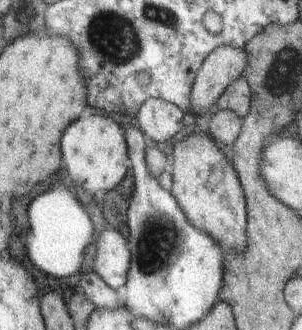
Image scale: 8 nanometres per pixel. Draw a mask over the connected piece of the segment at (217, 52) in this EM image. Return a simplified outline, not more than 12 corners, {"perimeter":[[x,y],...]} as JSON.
{"perimeter":[[222,46],[192,82],[191,113],[208,112],[244,74],[244,49]]}

